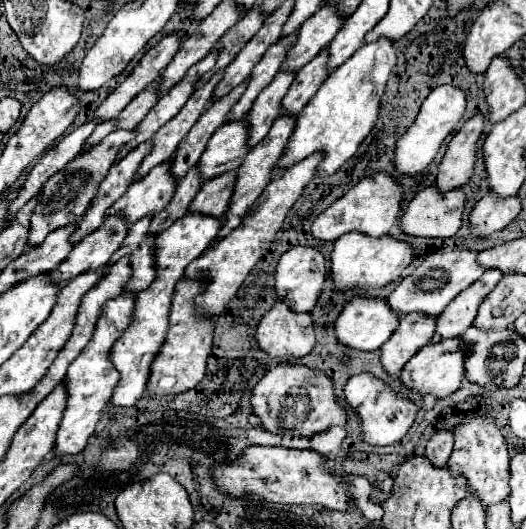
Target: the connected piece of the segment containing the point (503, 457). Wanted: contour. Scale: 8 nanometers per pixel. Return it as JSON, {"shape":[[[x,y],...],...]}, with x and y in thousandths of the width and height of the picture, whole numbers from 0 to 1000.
{"shape":[[[899,783],[899,790],[884,802],[869,802],[861,809],[865,843],[861,858],[850,873],[861,896],[880,896],[892,911],[892,926],[903,930],[918,957],[952,949],[968,938],[968,851],[952,809],[945,805],[945,790]]]}

